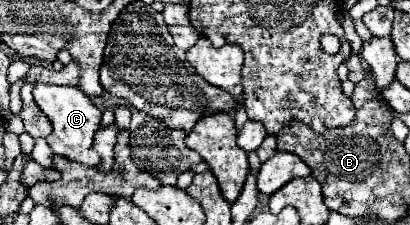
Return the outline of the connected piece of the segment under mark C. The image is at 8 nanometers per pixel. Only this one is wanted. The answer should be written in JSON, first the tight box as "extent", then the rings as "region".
{"extent":[34,83,102,167],"region":[[[34,83],[34,101],[54,127],[54,131],[46,137],[46,143],[50,145],[54,155],[66,157],[74,163],[82,163],[86,167],[96,167],[102,163],[102,157],[92,149],[92,139],[100,127],[102,111],[78,87]]]}

